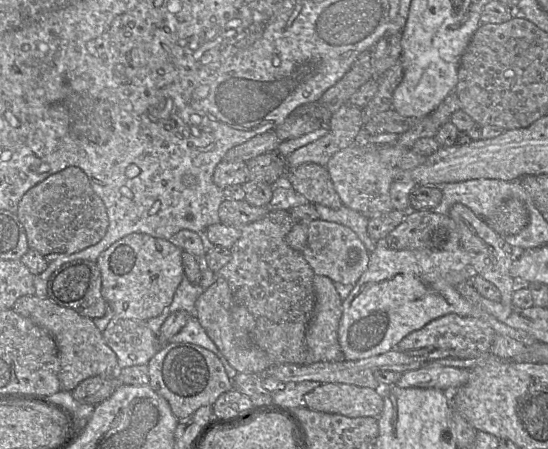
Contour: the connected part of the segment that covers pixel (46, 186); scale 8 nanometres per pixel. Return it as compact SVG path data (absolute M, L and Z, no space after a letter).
M67 167L31 188L21 199L16 215L25 230L29 247L38 251L49 263L62 255L70 255L99 243L109 227L104 202L93 190L88 176L78 167Z

